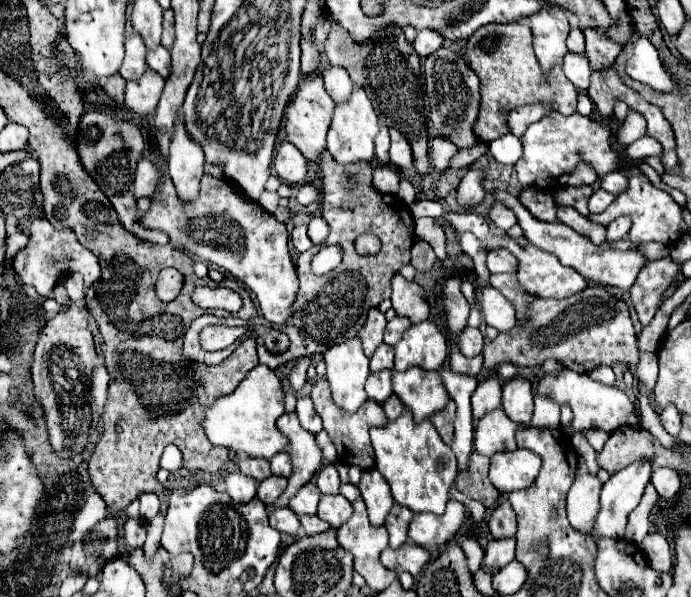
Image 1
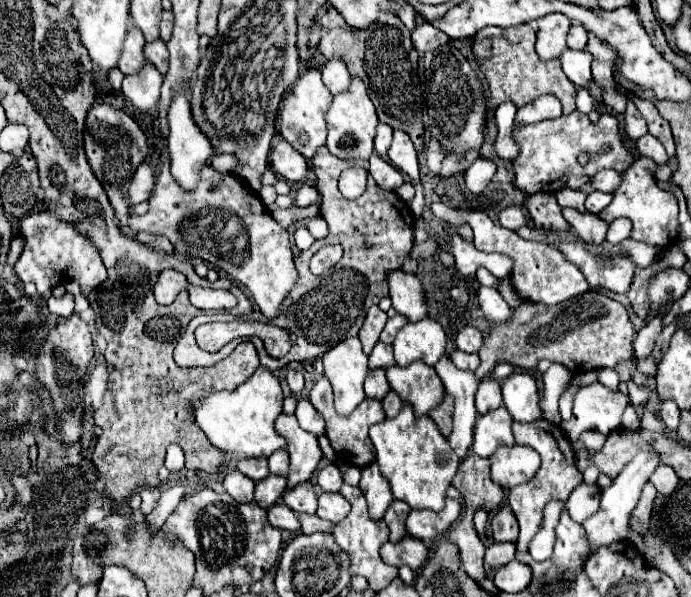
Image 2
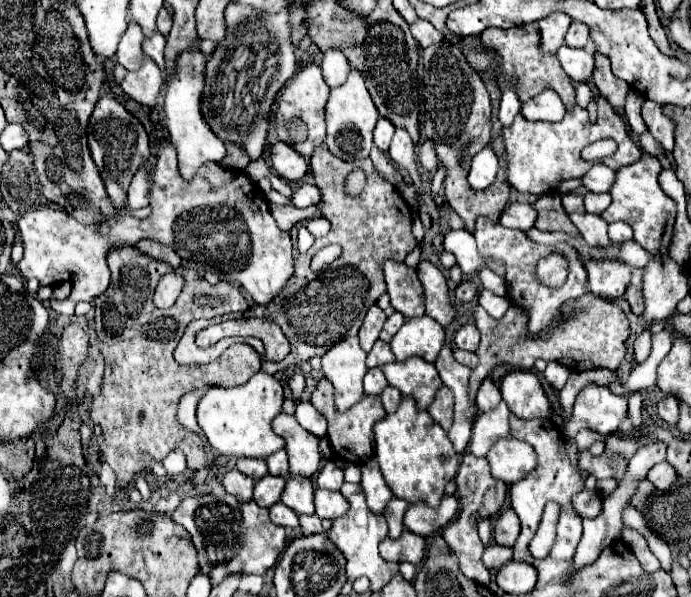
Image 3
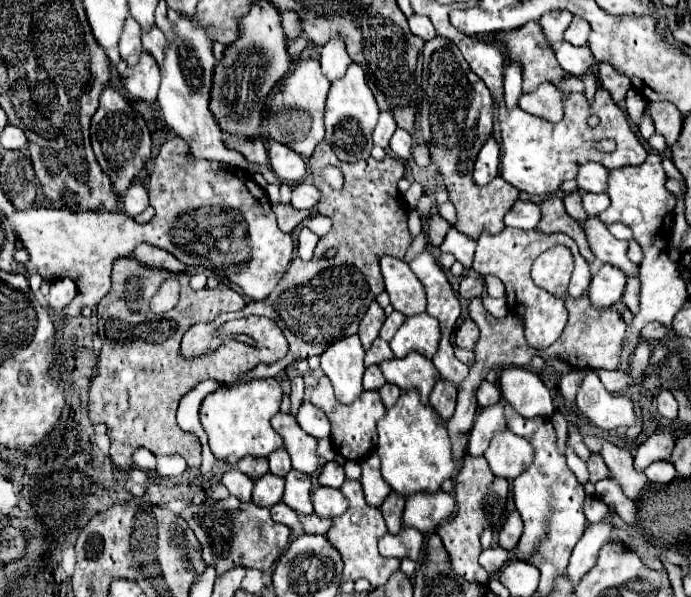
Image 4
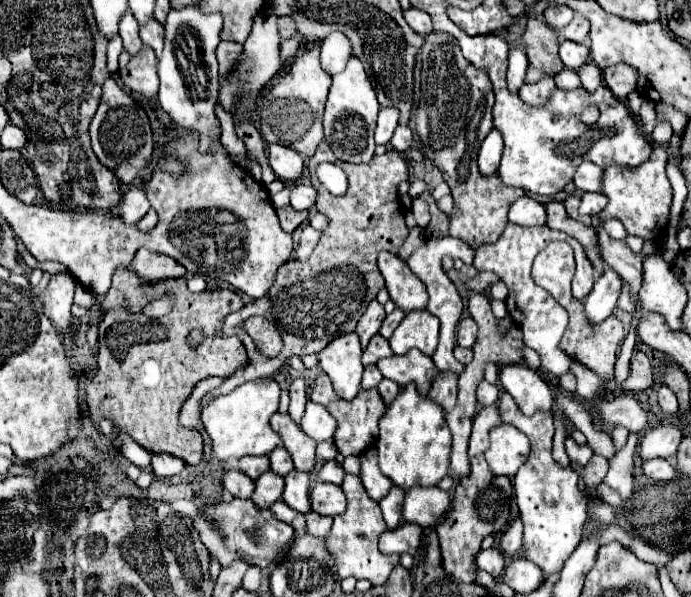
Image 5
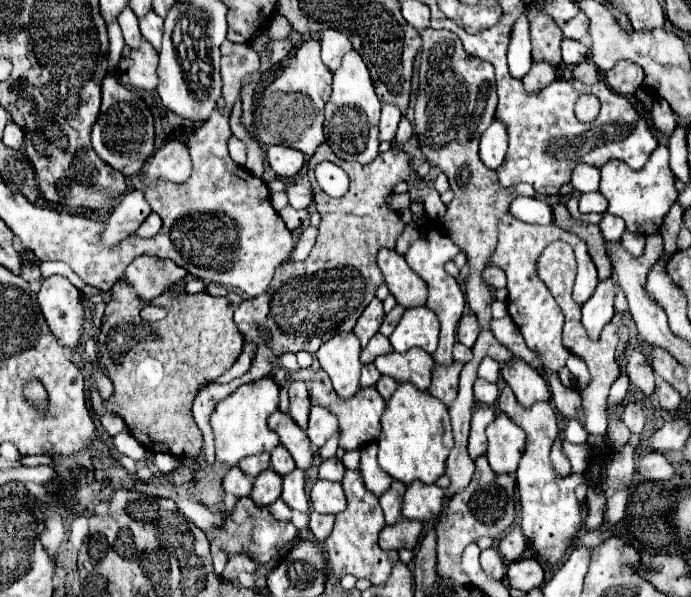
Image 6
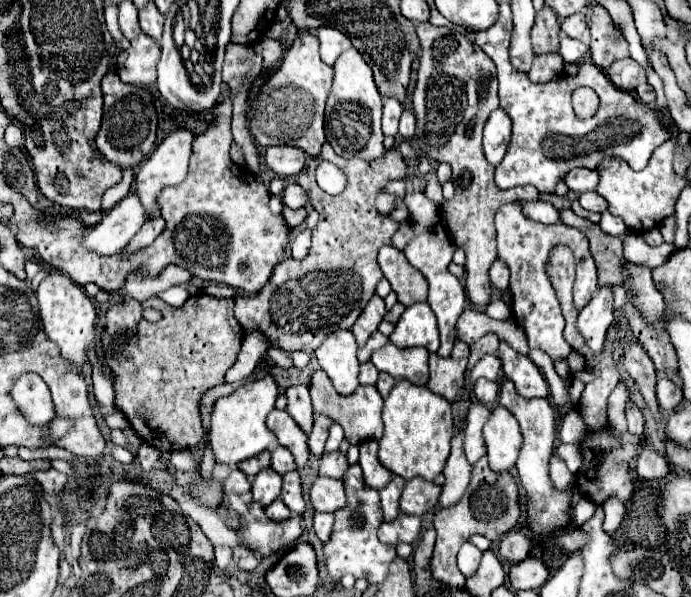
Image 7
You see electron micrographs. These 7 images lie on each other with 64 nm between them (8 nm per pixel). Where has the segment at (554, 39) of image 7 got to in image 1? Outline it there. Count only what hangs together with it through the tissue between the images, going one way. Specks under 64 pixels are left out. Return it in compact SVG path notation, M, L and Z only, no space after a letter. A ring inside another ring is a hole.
M514 22L506 26L504 24L482 26L468 38L466 60L480 78L482 100L480 100L480 114L474 132L482 142L490 142L508 132L508 128L500 118L502 110L514 110L518 106L534 104L534 102L552 102L558 108L558 112L564 116L576 112L578 90L572 88L572 84L568 84L568 78L564 76L560 66L552 68L552 72L544 76L544 70L540 68L534 56L532 30L526 22Z

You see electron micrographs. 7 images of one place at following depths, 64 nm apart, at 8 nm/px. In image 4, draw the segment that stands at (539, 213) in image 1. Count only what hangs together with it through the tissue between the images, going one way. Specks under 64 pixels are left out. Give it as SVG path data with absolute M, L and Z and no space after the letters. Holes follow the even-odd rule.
M552 196L552 198L548 198L540 204L540 210L542 210L542 220L538 224L538 230L568 234L570 238L576 240L576 244L580 248L580 254L586 258L586 262L594 264L596 256L588 248L588 236L586 236L584 228L574 218L570 218L566 214L566 208L564 208L562 200L558 196Z

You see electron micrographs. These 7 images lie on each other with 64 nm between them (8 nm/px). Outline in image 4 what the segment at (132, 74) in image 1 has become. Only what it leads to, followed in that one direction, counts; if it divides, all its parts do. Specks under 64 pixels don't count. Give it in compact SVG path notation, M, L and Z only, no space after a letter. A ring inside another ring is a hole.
M128 16L118 46L120 46L120 56L122 56L122 60L126 60L130 66L138 62L138 58L140 58L140 54L142 54L142 50L144 50L142 44L140 44L140 32L142 32L140 24L138 24L132 16Z

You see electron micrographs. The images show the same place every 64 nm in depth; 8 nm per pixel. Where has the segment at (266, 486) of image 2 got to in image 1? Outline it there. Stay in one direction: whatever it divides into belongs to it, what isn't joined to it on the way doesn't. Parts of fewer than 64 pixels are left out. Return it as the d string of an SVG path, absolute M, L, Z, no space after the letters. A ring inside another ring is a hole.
M270 476L268 480L262 480L258 484L258 492L256 492L256 498L260 502L264 502L266 506L270 506L286 488L286 478L282 476Z

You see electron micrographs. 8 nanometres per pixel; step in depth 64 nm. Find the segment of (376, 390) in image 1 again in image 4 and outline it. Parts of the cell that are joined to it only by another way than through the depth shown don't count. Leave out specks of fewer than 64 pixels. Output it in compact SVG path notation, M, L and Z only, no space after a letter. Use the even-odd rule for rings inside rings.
M368 366L364 372L364 390L378 390L384 384L384 376L378 366Z

